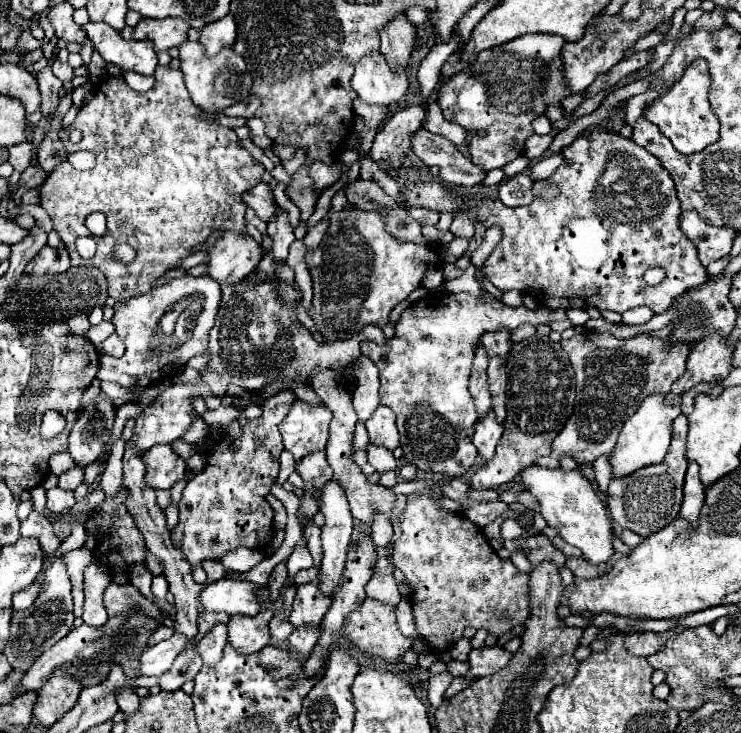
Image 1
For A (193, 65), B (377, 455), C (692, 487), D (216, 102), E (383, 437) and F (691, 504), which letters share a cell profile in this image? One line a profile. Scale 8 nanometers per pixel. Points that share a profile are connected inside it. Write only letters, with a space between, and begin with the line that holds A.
A D
B
C F
E

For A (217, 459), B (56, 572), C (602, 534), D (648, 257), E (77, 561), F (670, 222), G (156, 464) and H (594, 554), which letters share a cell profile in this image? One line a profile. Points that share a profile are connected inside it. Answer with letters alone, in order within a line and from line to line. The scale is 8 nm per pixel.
A
B
C H
D F
E
G

